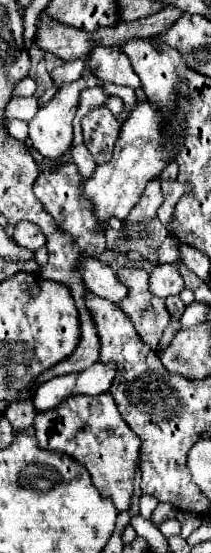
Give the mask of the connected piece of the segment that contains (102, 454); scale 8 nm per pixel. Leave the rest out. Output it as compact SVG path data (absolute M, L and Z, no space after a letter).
M109 393L98 396L74 395L57 407L35 417L35 439L41 449L63 451L87 467L101 497L113 501L117 511L127 511L133 501L133 479L141 463L141 439L121 419Z

